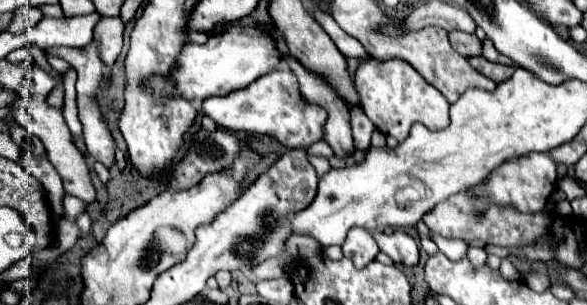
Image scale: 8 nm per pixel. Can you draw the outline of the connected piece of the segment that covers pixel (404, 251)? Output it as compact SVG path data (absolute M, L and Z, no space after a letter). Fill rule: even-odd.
M373 231L373 239L377 241L379 249L387 253L395 263L401 265L417 265L419 261L419 247L415 239L403 231L393 231L393 233L383 233L383 231Z

